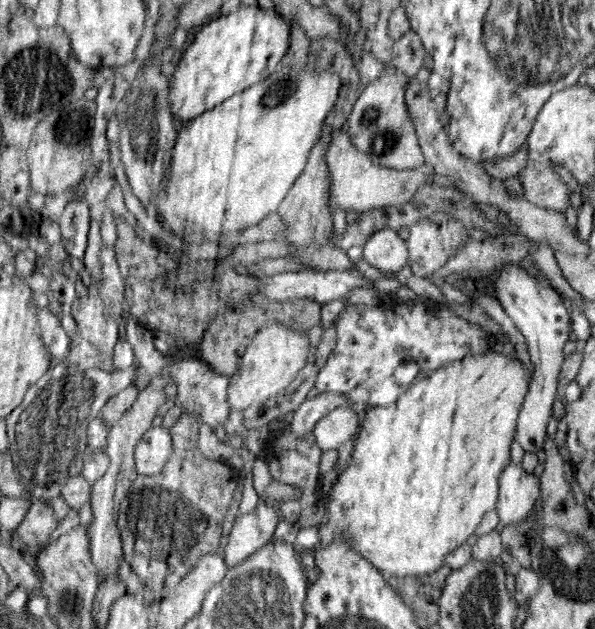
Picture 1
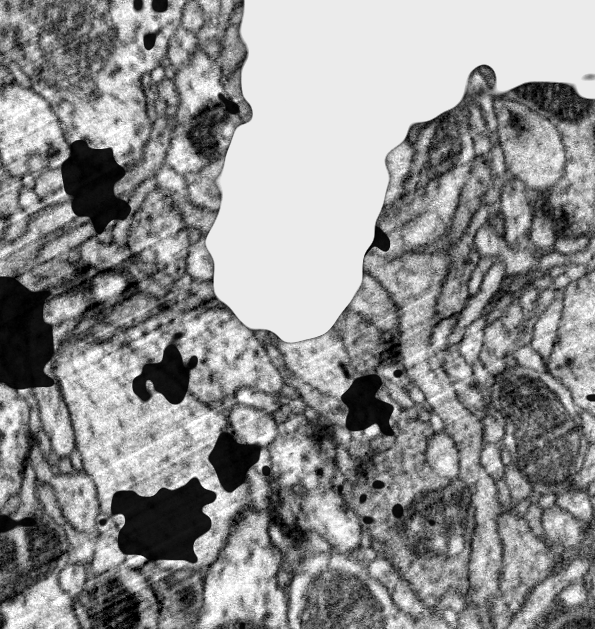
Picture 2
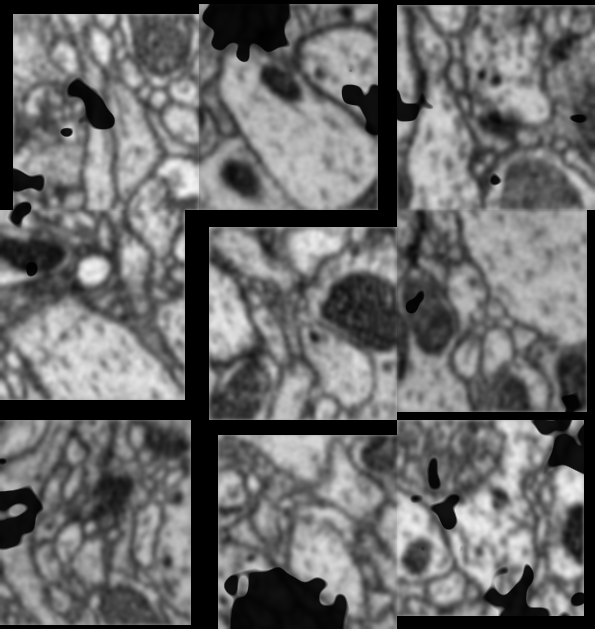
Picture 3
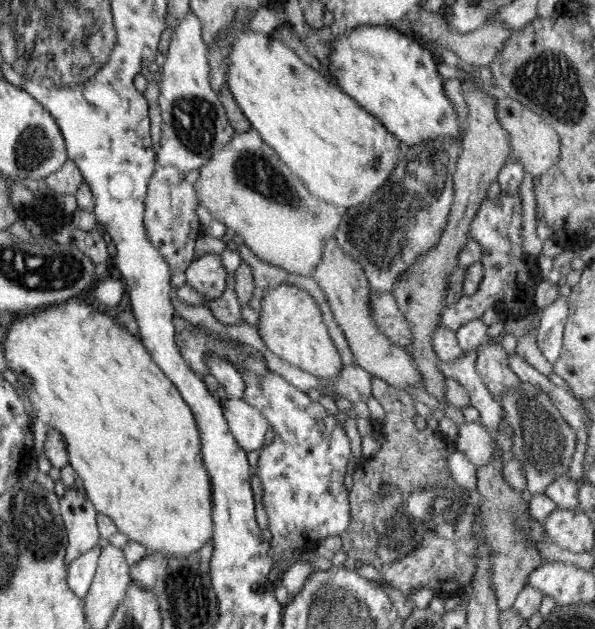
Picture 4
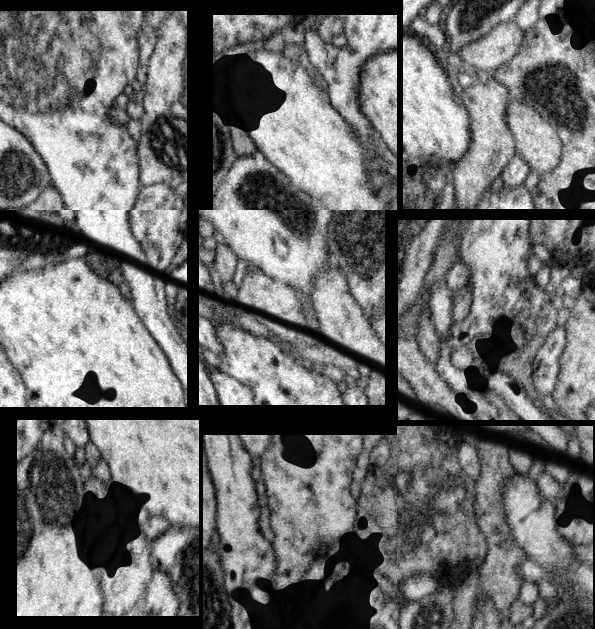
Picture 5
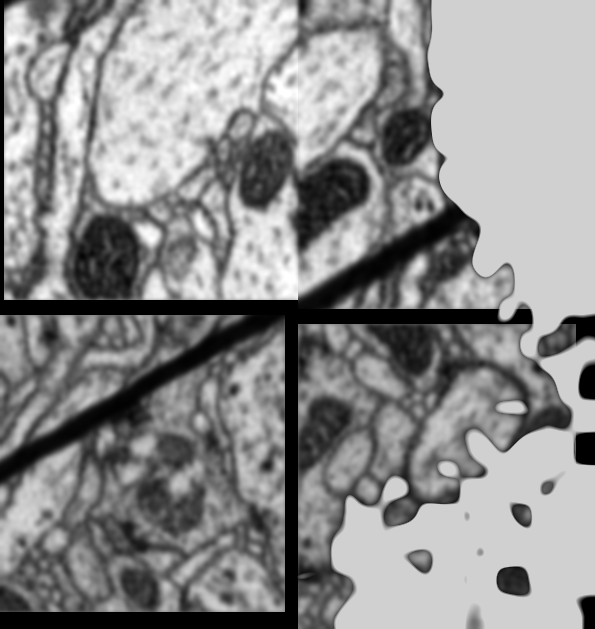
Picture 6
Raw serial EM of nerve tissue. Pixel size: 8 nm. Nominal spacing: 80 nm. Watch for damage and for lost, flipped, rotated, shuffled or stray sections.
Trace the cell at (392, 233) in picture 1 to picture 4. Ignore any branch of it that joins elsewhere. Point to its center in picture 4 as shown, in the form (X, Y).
(208, 274)

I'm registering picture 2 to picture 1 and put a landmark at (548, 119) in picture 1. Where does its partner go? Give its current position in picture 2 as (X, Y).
(46, 119)

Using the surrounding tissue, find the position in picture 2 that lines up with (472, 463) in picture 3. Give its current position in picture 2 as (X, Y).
(87, 57)

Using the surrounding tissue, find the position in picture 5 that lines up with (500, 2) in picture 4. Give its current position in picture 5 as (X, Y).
(504, 6)

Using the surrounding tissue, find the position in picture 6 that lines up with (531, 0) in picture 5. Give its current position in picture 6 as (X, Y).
(351, 329)

